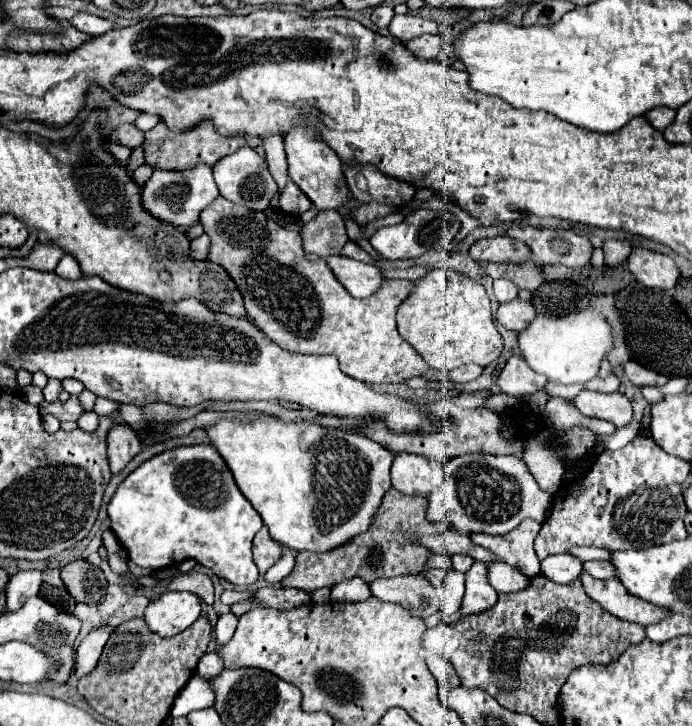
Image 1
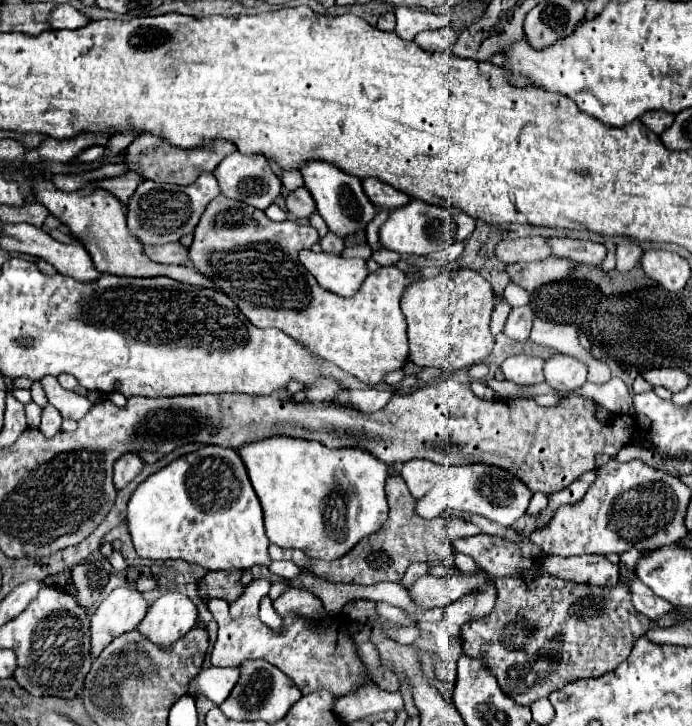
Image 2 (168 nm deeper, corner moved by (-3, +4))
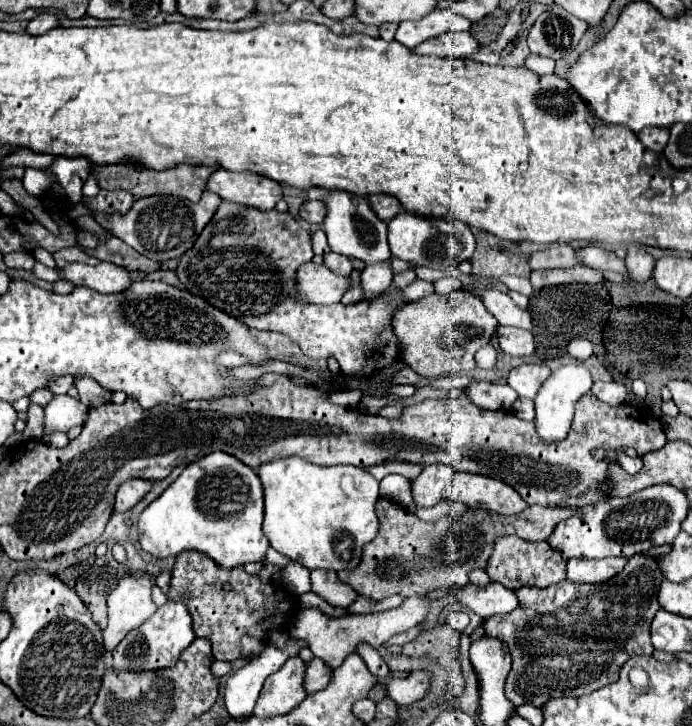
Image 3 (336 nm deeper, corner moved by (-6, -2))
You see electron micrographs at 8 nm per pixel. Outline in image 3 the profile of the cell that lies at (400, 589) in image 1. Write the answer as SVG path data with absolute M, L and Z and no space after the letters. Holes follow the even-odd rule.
M490 582L490 586L462 586L462 590L452 590L452 594L456 594L458 602L466 608L470 608L472 612L476 612L482 618L488 616L496 616L496 614L506 614L514 608L518 608L518 598L516 592L498 584L498 582Z

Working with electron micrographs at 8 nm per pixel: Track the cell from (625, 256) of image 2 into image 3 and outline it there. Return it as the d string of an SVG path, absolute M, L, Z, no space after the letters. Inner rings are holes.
M630 248L626 256L626 266L630 272L630 278L636 282L646 282L652 276L656 260L644 250L644 248Z

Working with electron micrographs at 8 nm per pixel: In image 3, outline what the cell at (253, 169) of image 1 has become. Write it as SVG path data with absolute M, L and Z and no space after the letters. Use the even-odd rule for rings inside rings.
M218 168L208 178L206 188L222 200L254 206L258 210L272 210L282 198L282 188L278 182L270 182L268 178L252 172L228 172L224 168Z

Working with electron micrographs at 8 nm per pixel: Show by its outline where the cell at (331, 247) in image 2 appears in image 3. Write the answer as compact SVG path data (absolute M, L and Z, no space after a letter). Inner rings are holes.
M326 254L324 256L324 264L334 272L334 274L340 274L340 276L350 276L352 274L352 264L346 256L340 256L340 254Z

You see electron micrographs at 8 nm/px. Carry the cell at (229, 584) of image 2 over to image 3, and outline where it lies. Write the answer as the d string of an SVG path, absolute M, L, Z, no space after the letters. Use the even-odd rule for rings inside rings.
M196 550L176 556L166 596L188 608L196 636L210 640L216 660L244 658L240 642L244 634L268 642L266 632L276 628L288 630L294 618L292 610L296 608L296 598L274 580L262 582L258 574L248 574L242 566L222 568L210 556Z

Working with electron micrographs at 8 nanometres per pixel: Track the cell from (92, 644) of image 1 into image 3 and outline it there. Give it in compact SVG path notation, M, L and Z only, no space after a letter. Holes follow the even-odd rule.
M148 572L124 574L120 578L118 586L108 596L108 626L102 632L106 652L112 652L130 630L142 626L142 622L156 612L150 600L152 584Z

